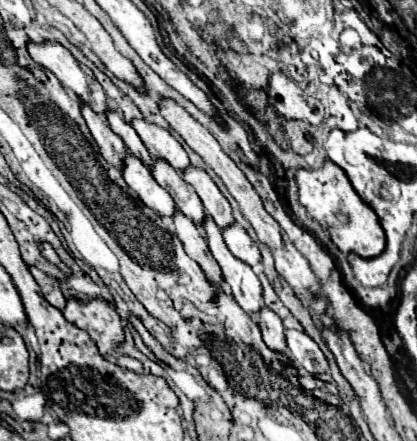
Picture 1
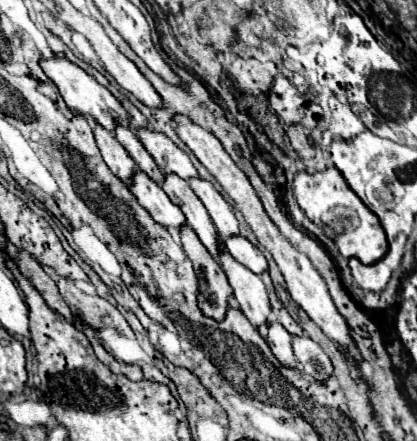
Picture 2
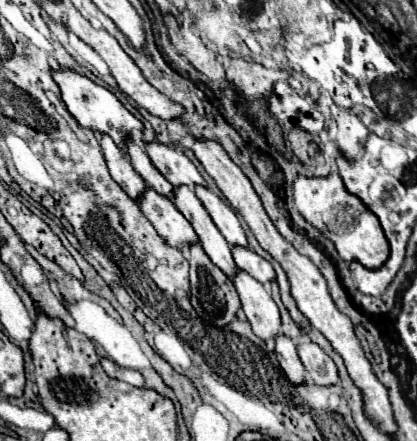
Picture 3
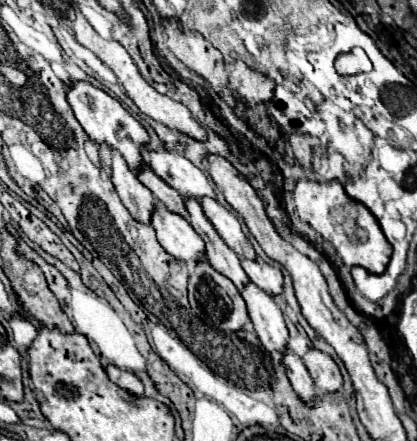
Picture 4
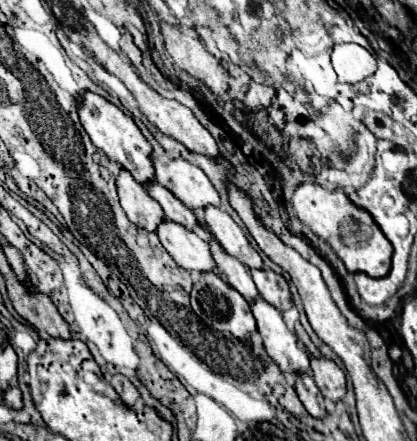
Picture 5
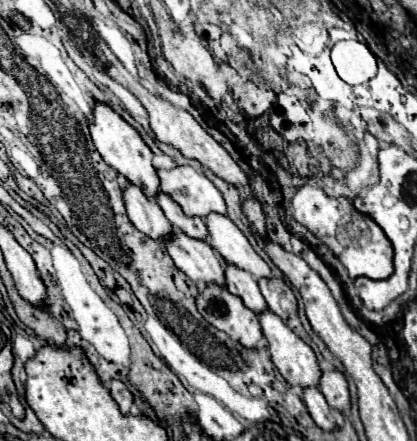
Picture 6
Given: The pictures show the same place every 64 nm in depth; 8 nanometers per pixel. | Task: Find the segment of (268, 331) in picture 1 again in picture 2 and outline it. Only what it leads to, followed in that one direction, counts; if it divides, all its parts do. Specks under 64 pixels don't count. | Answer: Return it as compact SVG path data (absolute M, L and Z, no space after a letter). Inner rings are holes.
M272 322L268 326L266 340L268 340L268 346L270 346L272 354L280 360L282 366L298 368L298 362L296 362L294 352L292 352L292 336L278 322Z

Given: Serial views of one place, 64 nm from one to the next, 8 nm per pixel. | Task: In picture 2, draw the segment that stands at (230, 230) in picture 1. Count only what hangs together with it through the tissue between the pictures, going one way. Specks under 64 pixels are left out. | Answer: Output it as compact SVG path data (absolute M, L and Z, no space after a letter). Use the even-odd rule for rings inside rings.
M244 236L226 238L226 248L228 248L228 252L232 254L232 258L236 262L246 266L254 274L260 276L260 274L264 274L268 270L268 262L266 262L264 254L254 244L250 244Z

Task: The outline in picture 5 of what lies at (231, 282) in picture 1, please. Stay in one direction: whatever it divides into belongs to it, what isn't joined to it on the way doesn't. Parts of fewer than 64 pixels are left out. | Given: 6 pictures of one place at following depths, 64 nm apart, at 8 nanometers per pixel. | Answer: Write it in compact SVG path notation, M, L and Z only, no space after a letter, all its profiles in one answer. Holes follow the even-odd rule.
M266 300L252 304L252 314L258 322L258 332L266 344L268 356L284 374L310 374L310 354L298 346L296 334L284 324L282 314Z

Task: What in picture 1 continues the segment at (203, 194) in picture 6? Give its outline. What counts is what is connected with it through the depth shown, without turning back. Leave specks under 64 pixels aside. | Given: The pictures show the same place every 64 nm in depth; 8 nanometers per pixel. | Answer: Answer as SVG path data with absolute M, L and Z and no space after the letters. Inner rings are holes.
M132 120L132 126L154 158L166 160L176 172L184 172L190 166L188 154L184 152L180 142L168 130L156 126L156 124L150 124L146 120Z

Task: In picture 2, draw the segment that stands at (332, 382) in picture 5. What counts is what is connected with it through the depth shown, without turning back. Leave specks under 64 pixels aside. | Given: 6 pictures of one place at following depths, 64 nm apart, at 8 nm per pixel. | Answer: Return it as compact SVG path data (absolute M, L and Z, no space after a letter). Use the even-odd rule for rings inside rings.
M294 336L292 348L294 348L296 360L302 364L304 372L308 376L312 376L318 382L326 382L332 376L334 366L330 362L330 358L314 340L310 340L308 336Z

